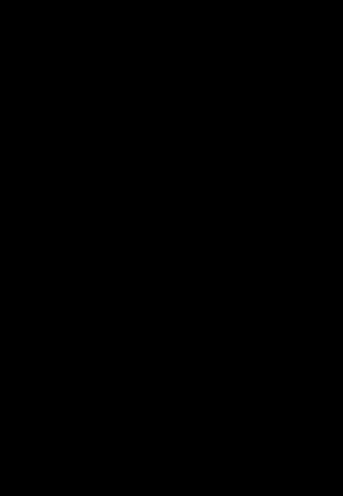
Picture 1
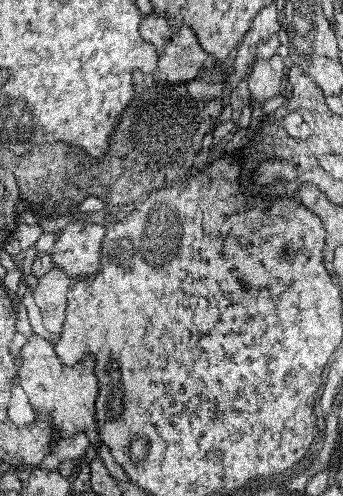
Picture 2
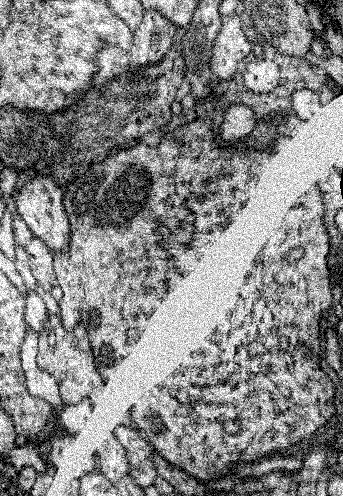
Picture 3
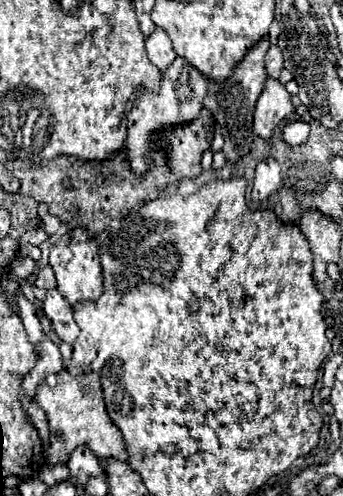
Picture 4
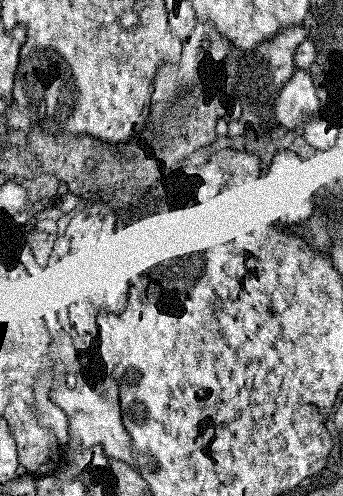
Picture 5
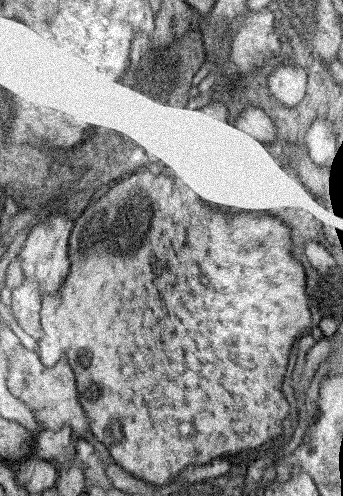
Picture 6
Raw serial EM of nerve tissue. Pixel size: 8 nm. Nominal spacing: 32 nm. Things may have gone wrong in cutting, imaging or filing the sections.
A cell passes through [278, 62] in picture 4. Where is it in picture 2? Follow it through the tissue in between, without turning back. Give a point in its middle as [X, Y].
[268, 49]

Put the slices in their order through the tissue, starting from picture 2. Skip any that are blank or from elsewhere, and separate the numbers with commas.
2, 6, 3, 5, 4

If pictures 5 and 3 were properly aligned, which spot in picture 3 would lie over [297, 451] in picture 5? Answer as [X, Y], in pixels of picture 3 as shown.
[304, 399]

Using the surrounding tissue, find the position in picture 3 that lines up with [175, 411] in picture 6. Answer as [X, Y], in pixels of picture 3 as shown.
[219, 408]

